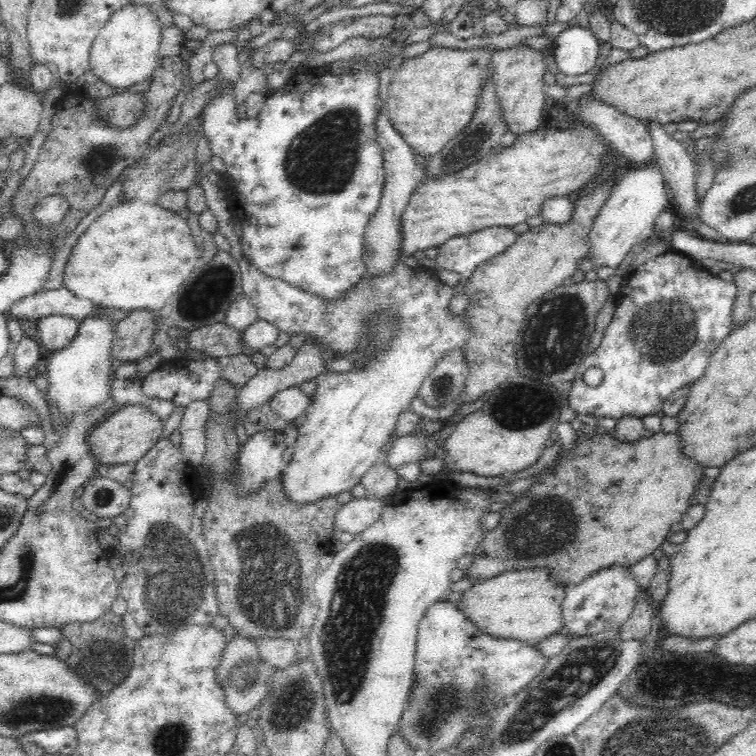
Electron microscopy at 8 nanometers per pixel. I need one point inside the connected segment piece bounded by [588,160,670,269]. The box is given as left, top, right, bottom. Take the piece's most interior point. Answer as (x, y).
(627, 218)

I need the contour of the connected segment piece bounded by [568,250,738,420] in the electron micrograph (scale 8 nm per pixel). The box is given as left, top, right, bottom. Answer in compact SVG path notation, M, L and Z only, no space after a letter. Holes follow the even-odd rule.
M672 250L634 267L630 276L623 277L620 291L614 295L616 312L605 329L600 346L591 354L586 354L578 366L568 394L569 407L577 414L611 416L617 420L624 416L656 415L672 392L691 386L704 376L712 352L732 330L731 311L737 291L734 281L712 275L707 263L699 263ZM592 367L598 367L603 372L601 383L595 387L587 386L582 380L582 374Z

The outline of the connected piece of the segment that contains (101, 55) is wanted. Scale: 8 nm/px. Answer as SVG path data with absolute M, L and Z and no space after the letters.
M125 4L113 12L90 46L90 70L108 86L129 89L152 76L159 63L161 24L154 5Z

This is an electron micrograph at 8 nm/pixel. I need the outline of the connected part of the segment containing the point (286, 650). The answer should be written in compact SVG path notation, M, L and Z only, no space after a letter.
M250 638L256 643L260 659L275 668L288 668L296 660L298 645L285 638Z

